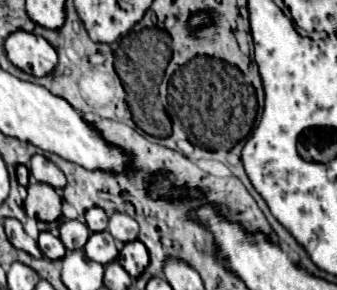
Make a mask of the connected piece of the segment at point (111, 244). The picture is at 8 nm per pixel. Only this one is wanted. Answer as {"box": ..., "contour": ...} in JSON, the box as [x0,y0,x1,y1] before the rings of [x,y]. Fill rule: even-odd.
{"box":[84,231,120,265],"contour":[[[100,231],[100,233],[90,233],[90,239],[84,245],[84,251],[90,259],[106,265],[110,261],[114,261],[120,253],[116,239],[108,233],[108,231]]]}

